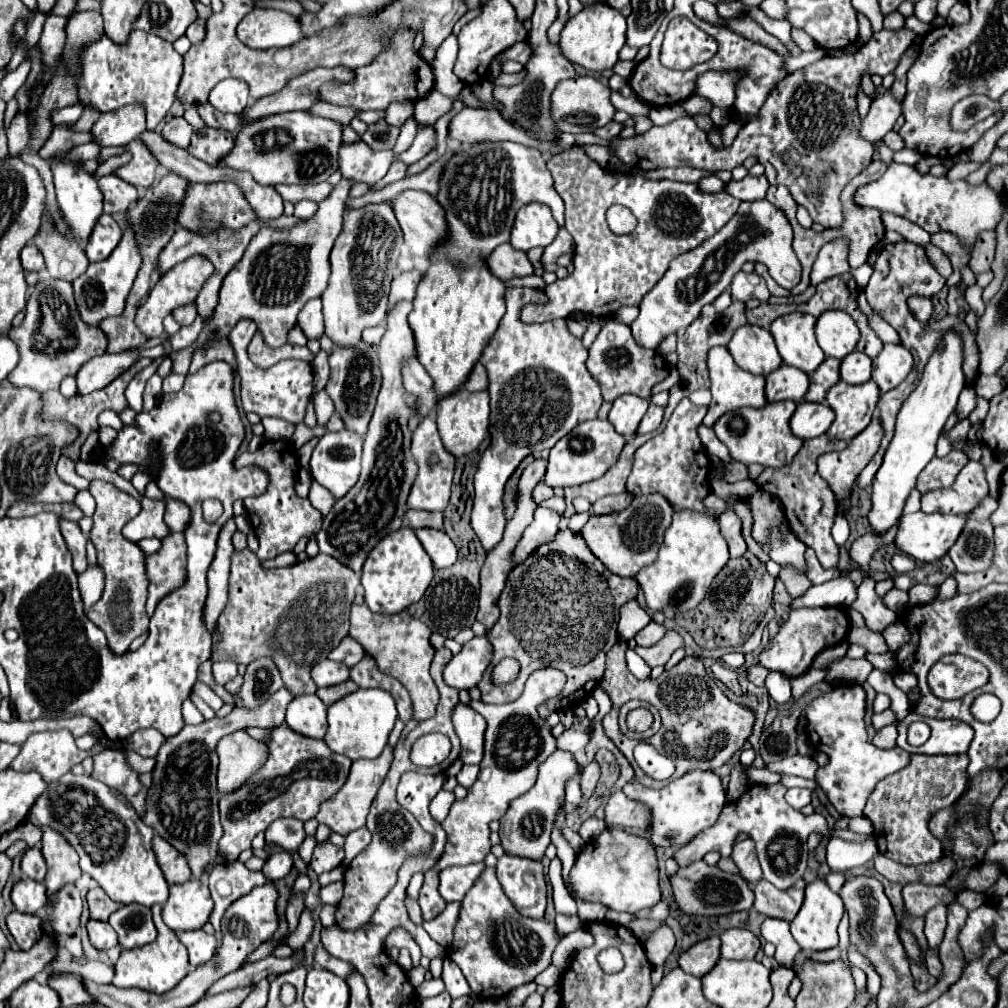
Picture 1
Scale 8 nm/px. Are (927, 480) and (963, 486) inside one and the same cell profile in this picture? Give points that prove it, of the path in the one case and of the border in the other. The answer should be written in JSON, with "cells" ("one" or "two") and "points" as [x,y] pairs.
{"cells":"two","points":[[922,494],[927,493],[928,491],[933,491],[934,489],[949,487],[956,480],[958,473],[960,473],[960,471],[969,463],[969,461]]}

